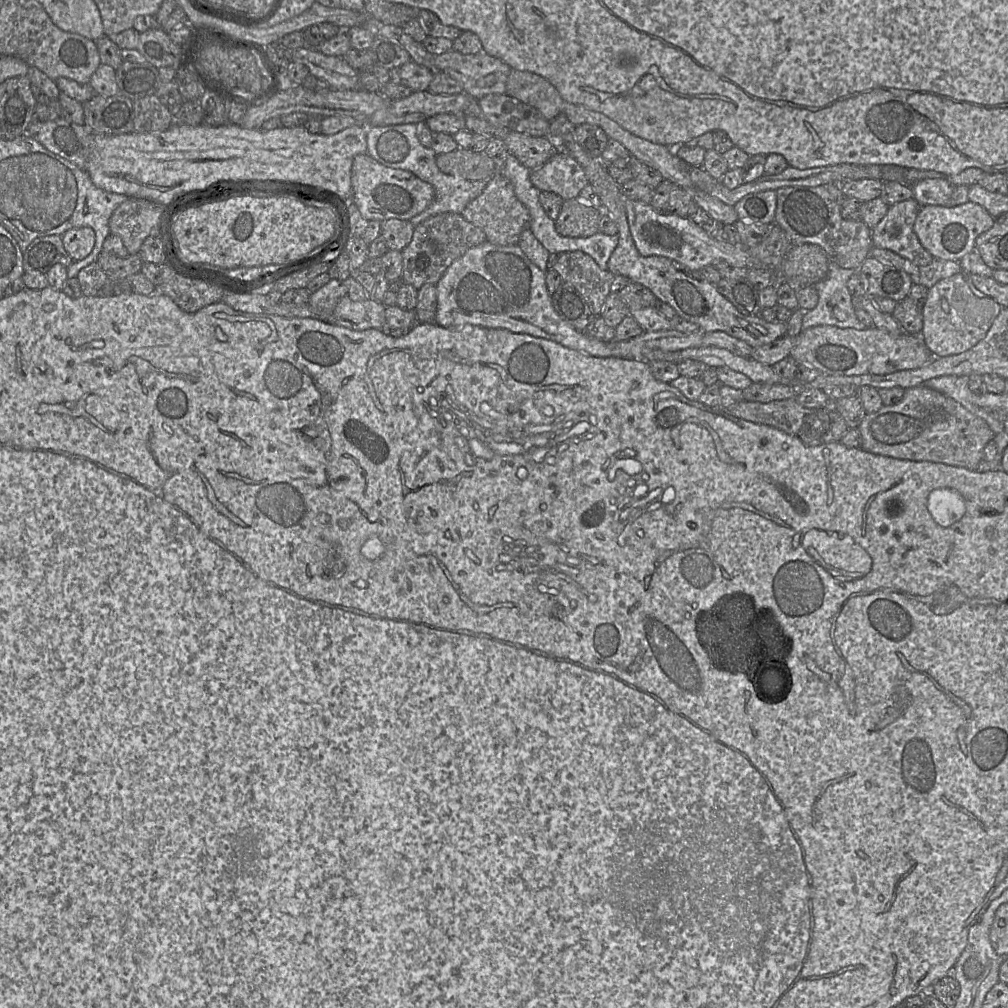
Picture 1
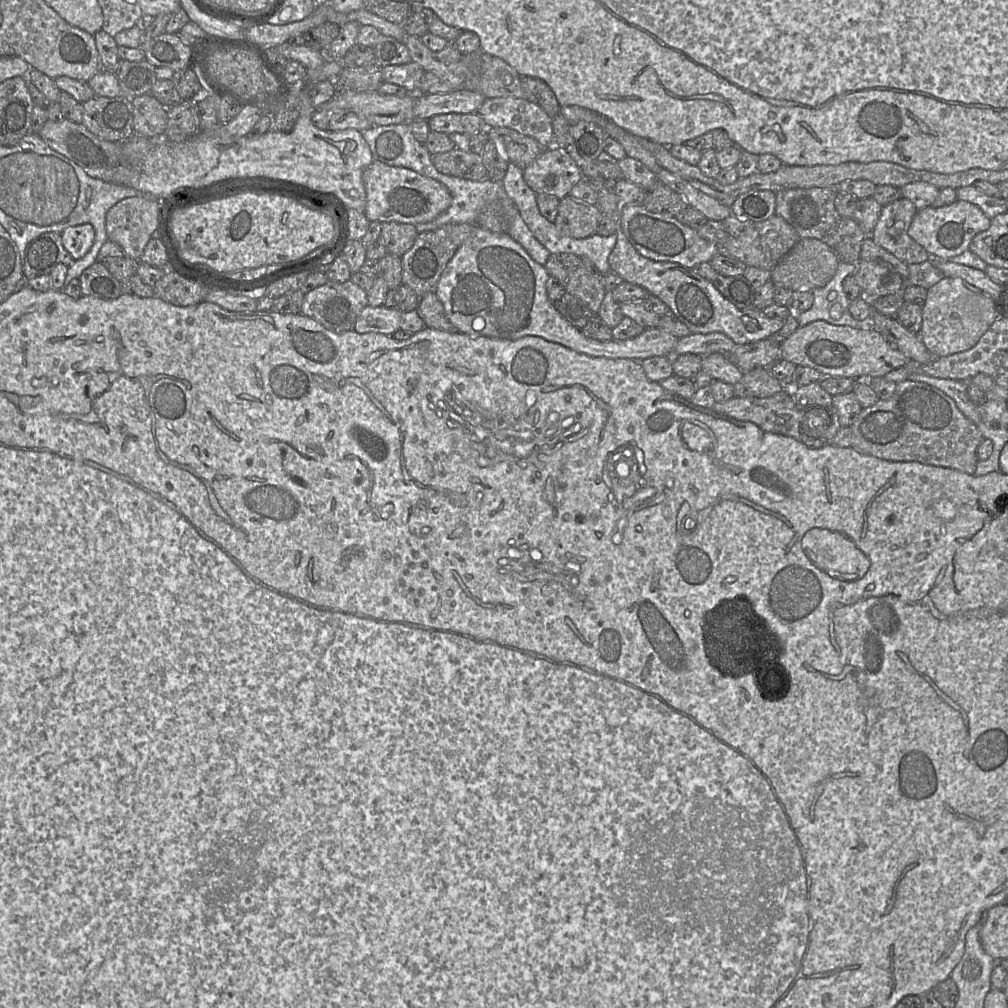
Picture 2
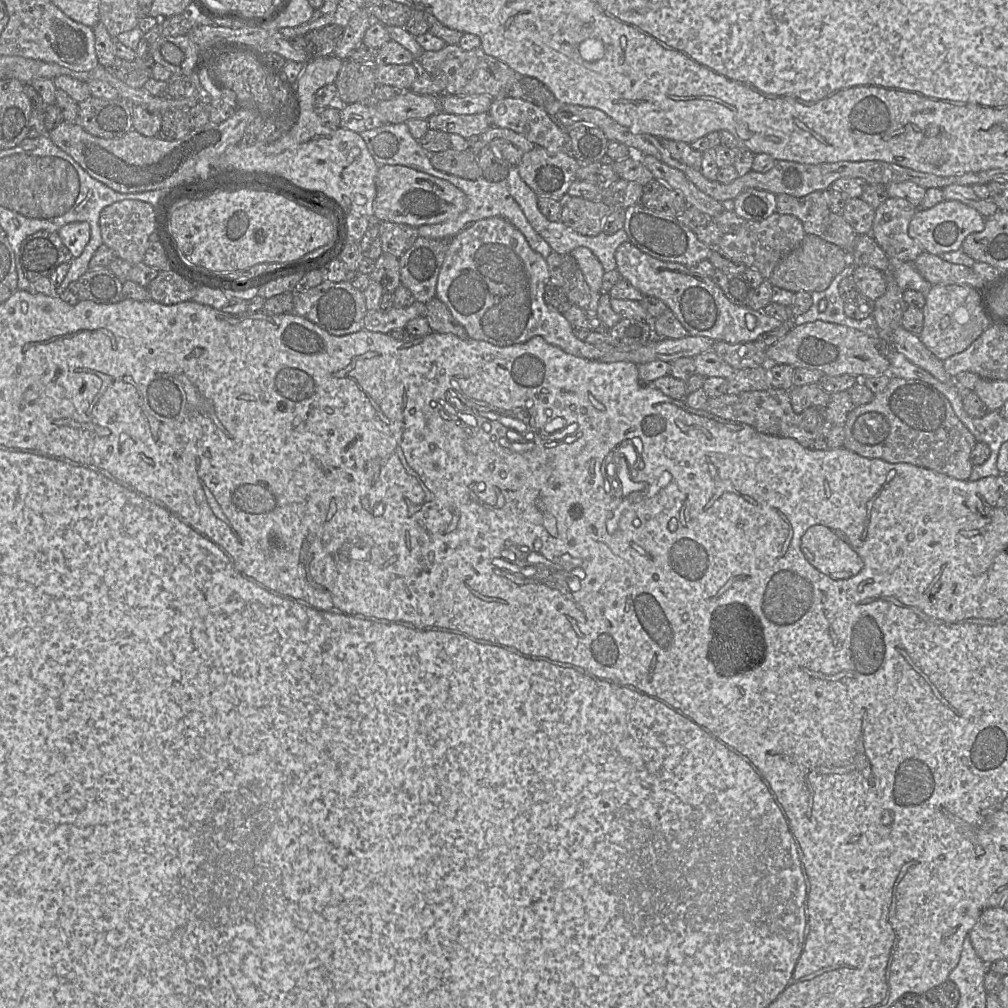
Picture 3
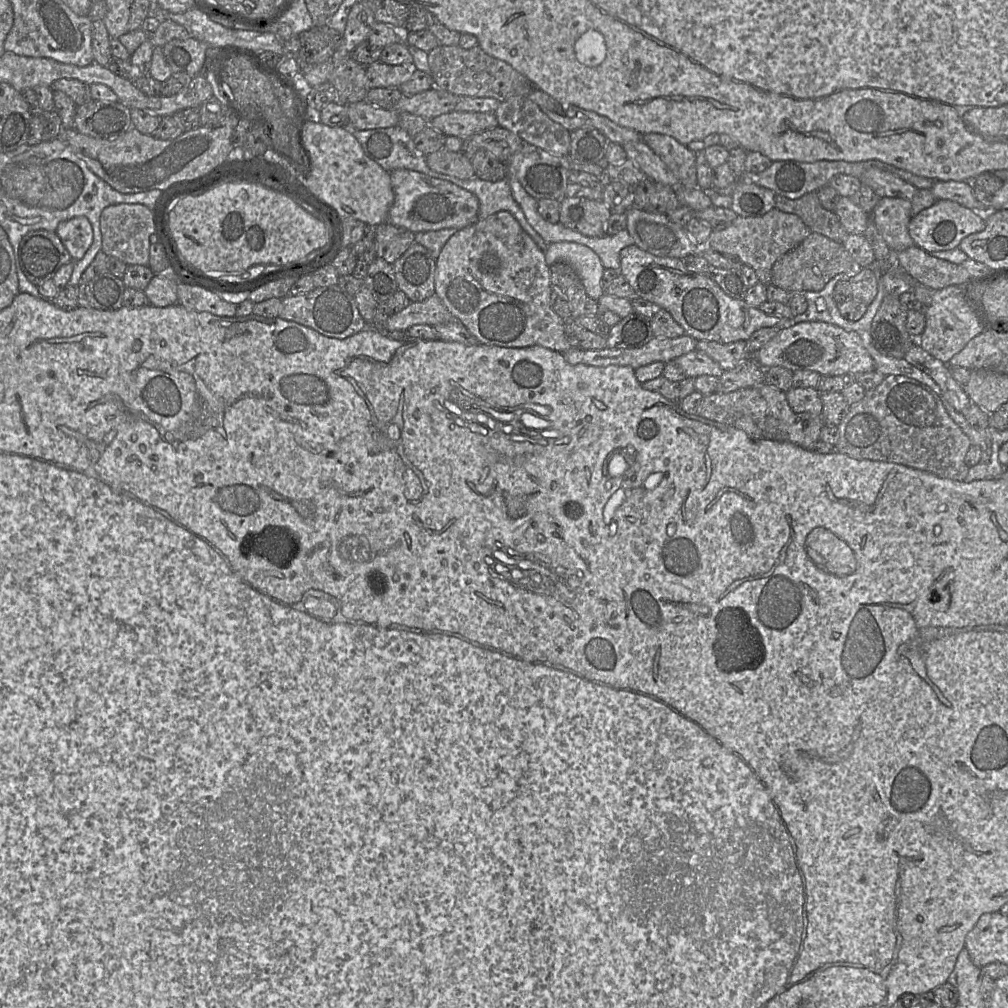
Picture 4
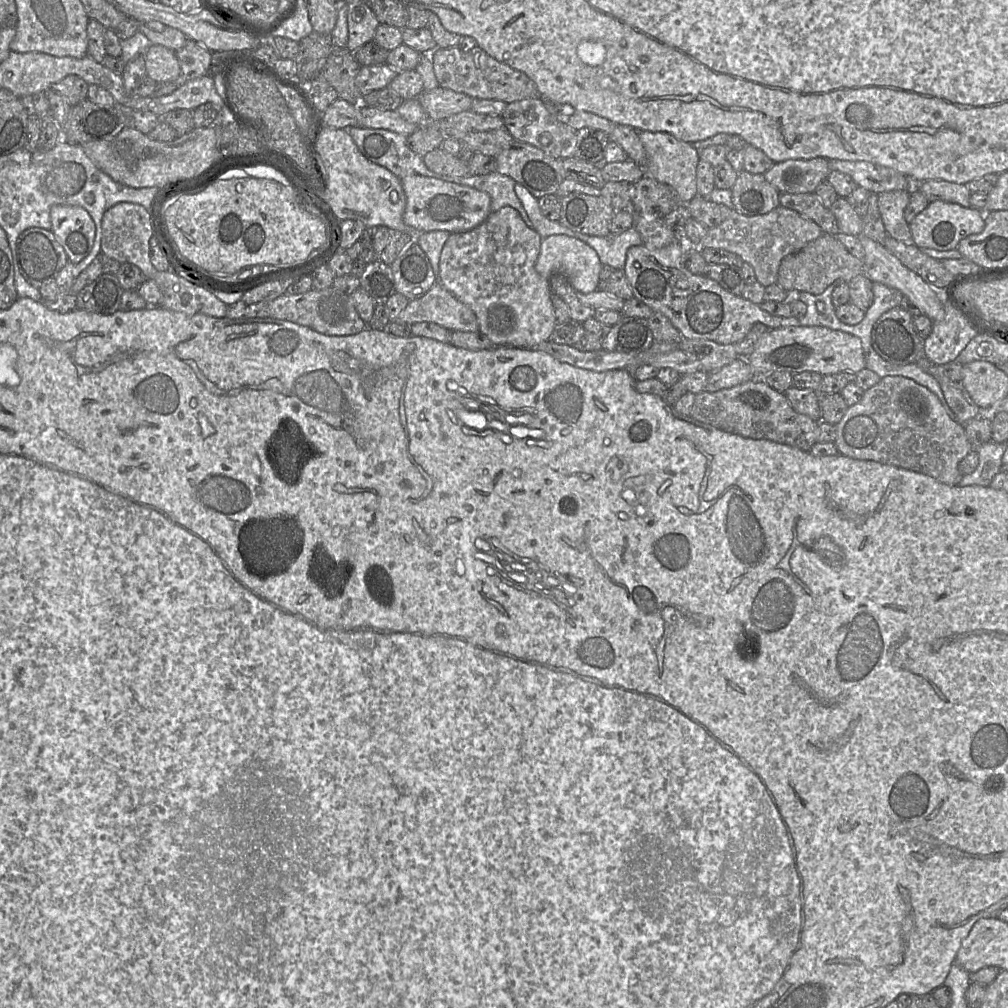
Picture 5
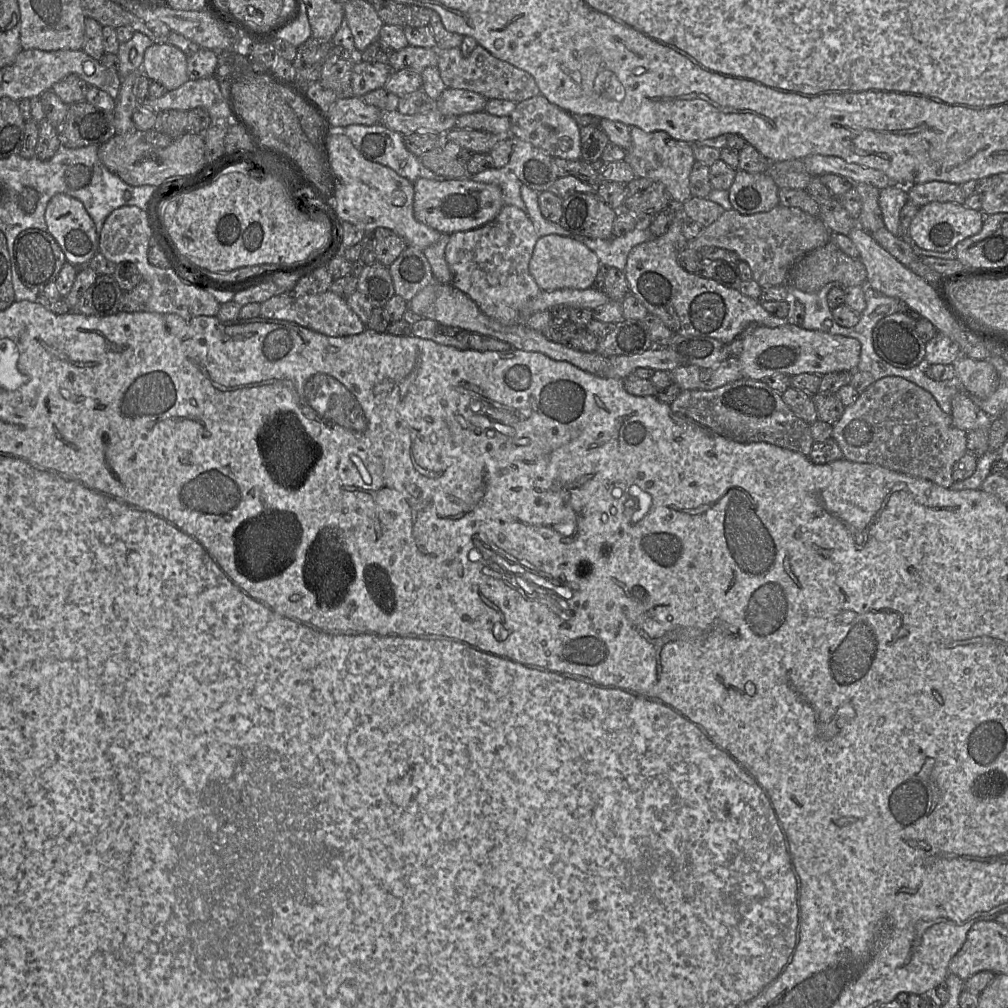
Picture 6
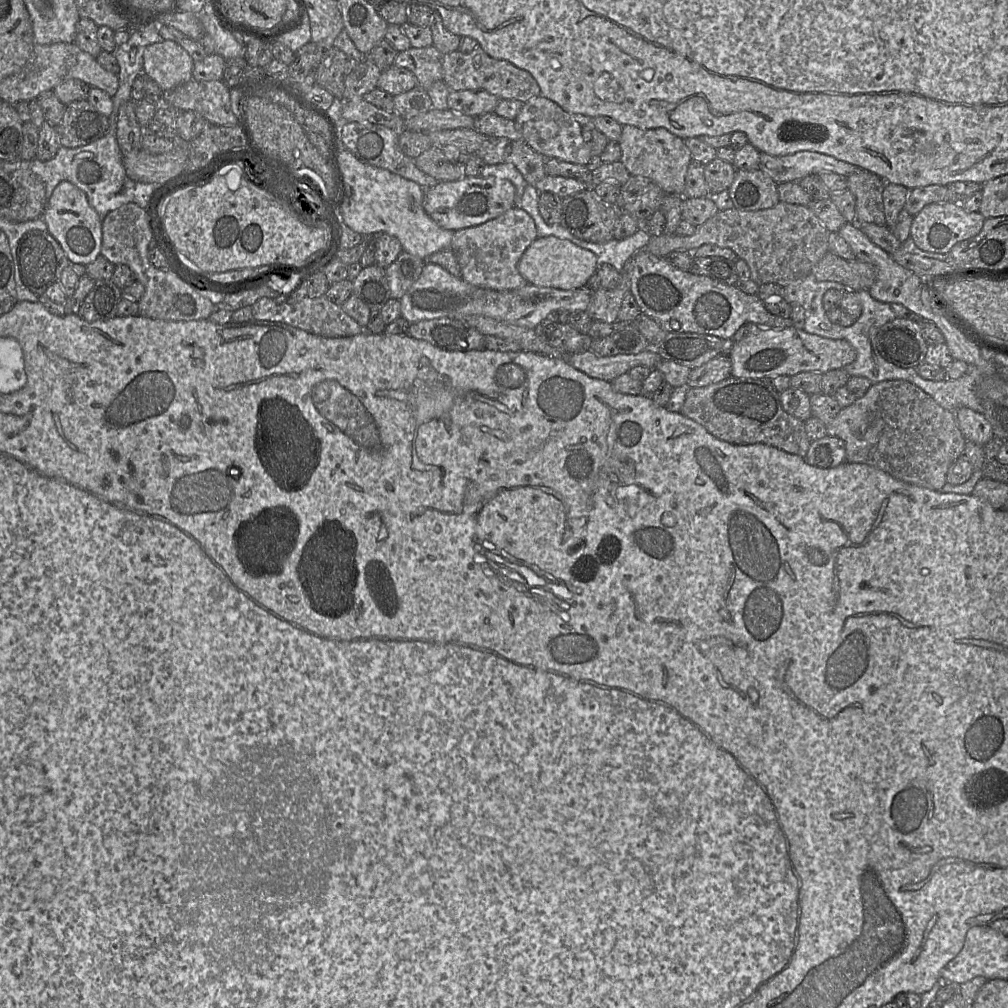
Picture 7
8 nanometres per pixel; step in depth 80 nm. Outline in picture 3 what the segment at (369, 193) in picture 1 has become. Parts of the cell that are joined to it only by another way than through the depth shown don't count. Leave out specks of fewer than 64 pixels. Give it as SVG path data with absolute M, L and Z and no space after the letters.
M402 165L379 166L376 175L374 219L415 228L455 219L467 207L465 194L446 180Z

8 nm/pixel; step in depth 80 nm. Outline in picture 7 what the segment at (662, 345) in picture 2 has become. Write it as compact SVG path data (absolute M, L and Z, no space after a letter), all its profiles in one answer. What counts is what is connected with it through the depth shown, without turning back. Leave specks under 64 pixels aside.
M513 207L486 223L455 231L451 240L451 249L459 264L461 278L465 282L479 288L511 291L528 284L520 275L517 265L526 249L537 238L536 225L531 216L522 208Z

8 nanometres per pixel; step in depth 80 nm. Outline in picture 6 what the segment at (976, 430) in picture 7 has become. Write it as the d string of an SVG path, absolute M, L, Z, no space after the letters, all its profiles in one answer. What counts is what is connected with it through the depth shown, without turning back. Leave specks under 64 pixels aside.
M965 391L958 392L951 401L954 425L964 431L990 428L992 417L985 413Z

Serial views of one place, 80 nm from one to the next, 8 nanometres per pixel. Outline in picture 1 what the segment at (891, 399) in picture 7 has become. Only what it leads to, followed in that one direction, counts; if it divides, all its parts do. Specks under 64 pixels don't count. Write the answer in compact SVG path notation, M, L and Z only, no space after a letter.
M924 385L906 389L901 401L895 405L883 405L878 411L867 413L857 428L861 434L861 448L870 453L903 460L943 463L974 471L983 459L986 444L994 438L993 431L983 419L954 399Z

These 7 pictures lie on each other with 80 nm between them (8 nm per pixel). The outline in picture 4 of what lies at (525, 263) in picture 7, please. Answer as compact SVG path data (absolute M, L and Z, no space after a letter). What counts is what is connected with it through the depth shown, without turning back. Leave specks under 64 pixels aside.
M555 242L545 251L548 266L563 262L568 264L580 278L587 295L598 300L604 290L601 285L605 268L598 255L589 247L575 242Z

